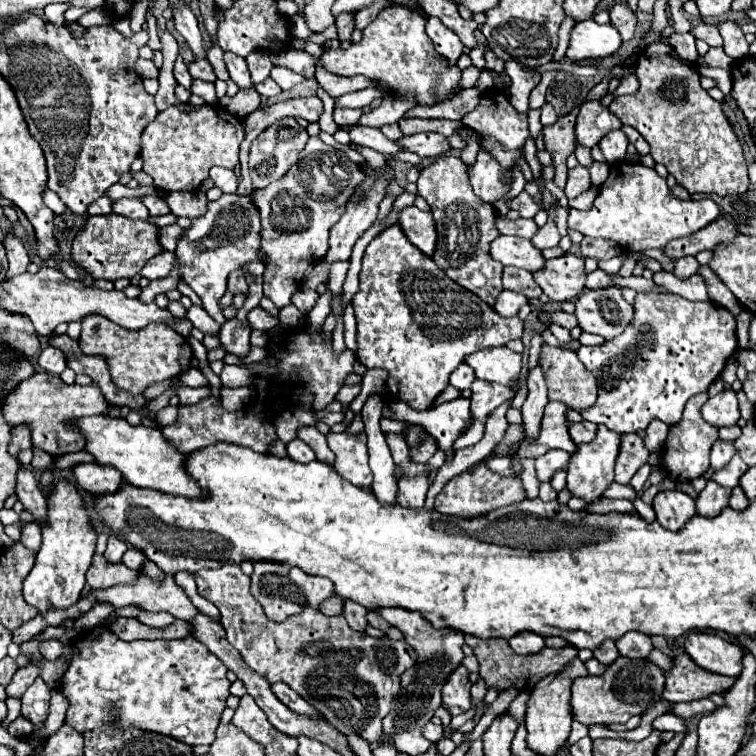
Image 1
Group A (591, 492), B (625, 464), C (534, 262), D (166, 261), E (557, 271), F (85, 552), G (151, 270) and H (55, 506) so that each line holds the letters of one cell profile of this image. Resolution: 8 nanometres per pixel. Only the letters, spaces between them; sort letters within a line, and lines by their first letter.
A
B
C
D G
E
F H

